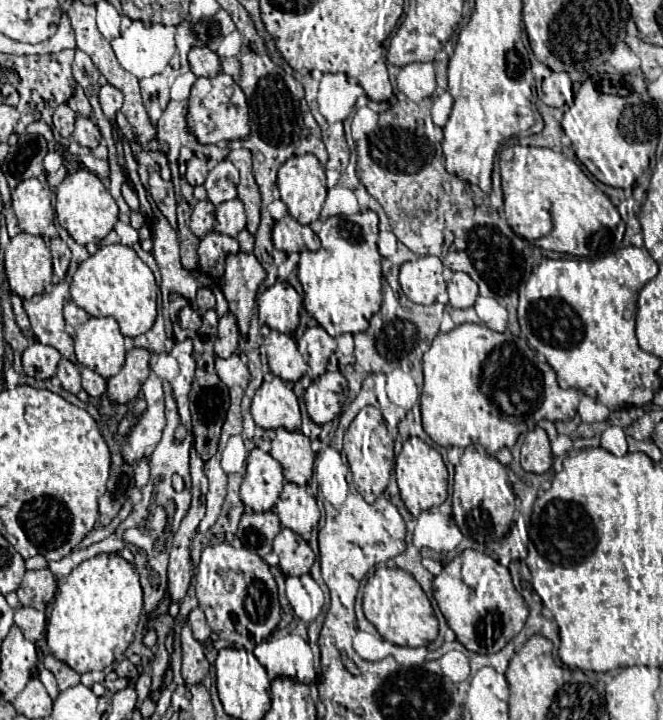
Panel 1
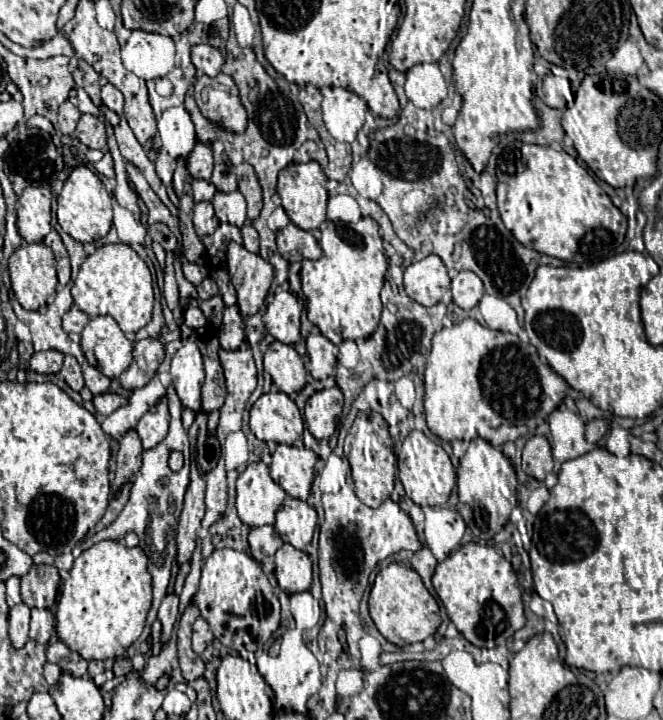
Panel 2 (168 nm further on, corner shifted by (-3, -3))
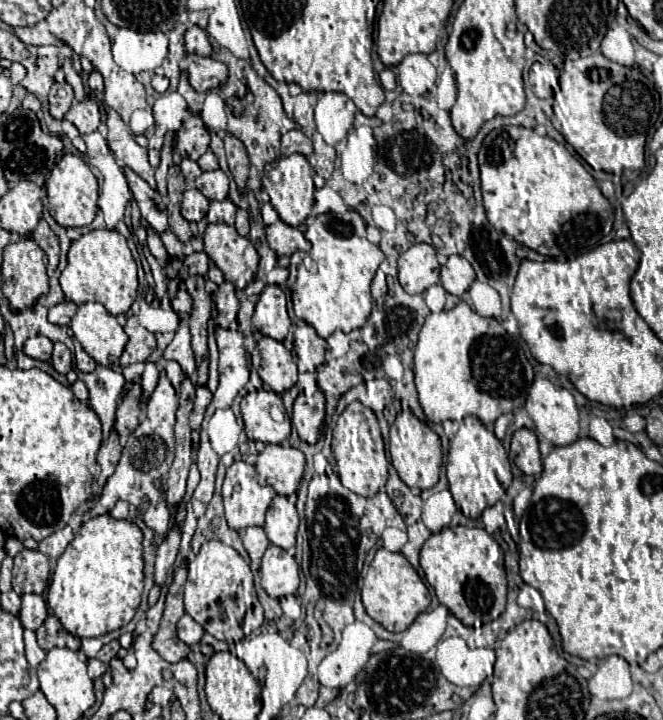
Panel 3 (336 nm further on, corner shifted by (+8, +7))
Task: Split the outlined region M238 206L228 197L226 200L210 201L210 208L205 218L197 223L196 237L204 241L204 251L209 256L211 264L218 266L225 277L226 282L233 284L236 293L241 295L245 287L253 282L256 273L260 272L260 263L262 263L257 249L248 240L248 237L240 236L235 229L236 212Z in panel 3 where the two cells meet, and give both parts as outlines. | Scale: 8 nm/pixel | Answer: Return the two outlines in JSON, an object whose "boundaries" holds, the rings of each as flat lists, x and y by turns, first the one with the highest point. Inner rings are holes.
{"boundaries":[[[229,197,222,201,210,201,210,208,206,213,205,218,201,219,201,221,197,223,197,230,199,232,197,232,196,237,203,241,205,229,207,229,209,224,223,223,234,225,237,211,238,206,232,202]],[[223,223,209,224,203,241,211,264,218,266,224,280,233,284,236,293,241,295,245,287,253,282,255,274,260,272,262,261,257,249,248,237,238,234,235,225]]]}

